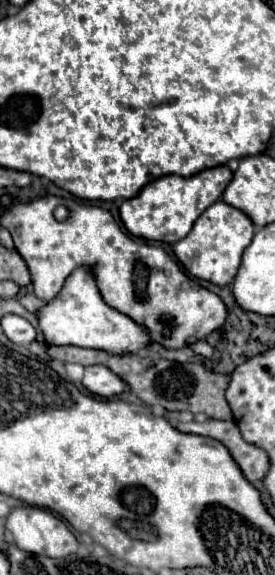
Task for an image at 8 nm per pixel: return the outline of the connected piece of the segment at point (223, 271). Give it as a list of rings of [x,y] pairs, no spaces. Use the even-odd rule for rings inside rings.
[[[216,201],[198,217],[192,231],[174,245],[174,255],[186,267],[188,273],[222,287],[230,285],[232,279],[236,277],[242,251],[248,247],[252,237],[254,237],[254,223],[250,221],[250,217],[224,201]]]

